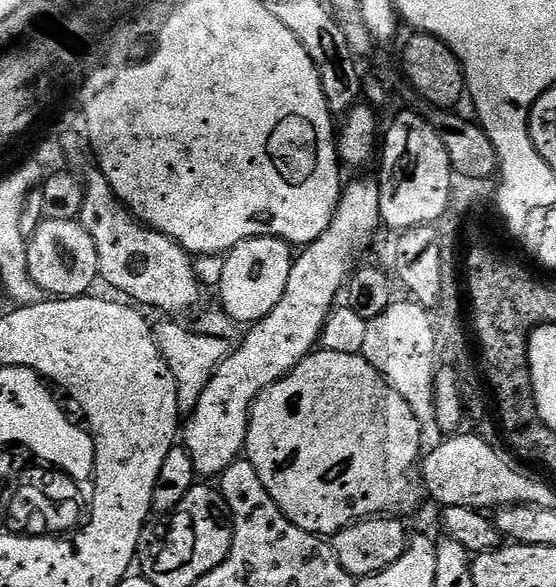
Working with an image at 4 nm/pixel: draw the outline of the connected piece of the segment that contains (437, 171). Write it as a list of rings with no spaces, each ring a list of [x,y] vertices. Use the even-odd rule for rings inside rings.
[[[418,111],[403,112],[391,124],[391,129],[386,129],[381,140],[381,160],[383,156],[383,169],[377,175],[379,185],[379,209],[381,221],[391,228],[396,228],[396,233],[402,234],[411,228],[434,225],[448,215],[451,196],[452,165],[450,156],[441,142],[435,127],[428,120],[419,115]]]

